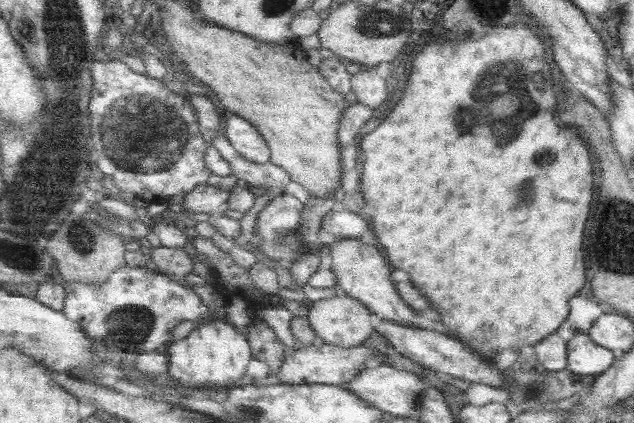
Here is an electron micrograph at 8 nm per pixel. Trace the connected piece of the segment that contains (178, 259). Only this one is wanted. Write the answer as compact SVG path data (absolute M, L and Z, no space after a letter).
M154 248L152 262L158 266L158 272L166 272L168 276L176 276L184 280L194 270L194 260L182 248Z

